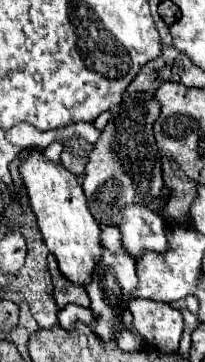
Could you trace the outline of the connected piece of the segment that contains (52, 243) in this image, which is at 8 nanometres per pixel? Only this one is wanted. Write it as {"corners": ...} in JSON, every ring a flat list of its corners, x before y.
{"corners":[[32,152,20,166,20,174,28,192,30,206,36,214,38,228,42,232,44,244,50,254,54,254,60,272,68,282,76,282,76,286,86,286,92,280,92,270,96,262,102,258,102,242,100,242,100,226,92,218,80,180,70,174,62,164,52,164,44,154]]}

